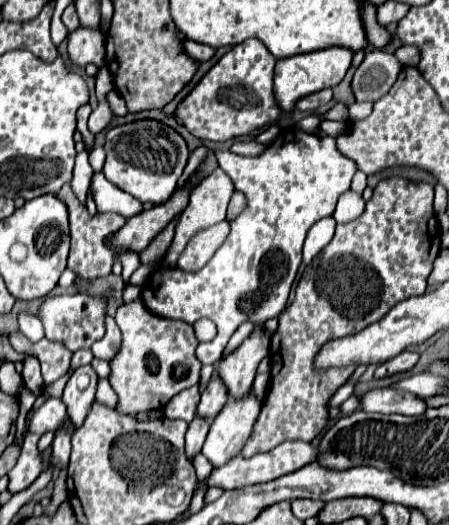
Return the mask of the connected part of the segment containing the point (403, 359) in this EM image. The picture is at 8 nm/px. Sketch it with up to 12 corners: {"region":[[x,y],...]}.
{"region":[[418,353],[400,355],[378,365],[374,377],[406,373],[418,363]]}

